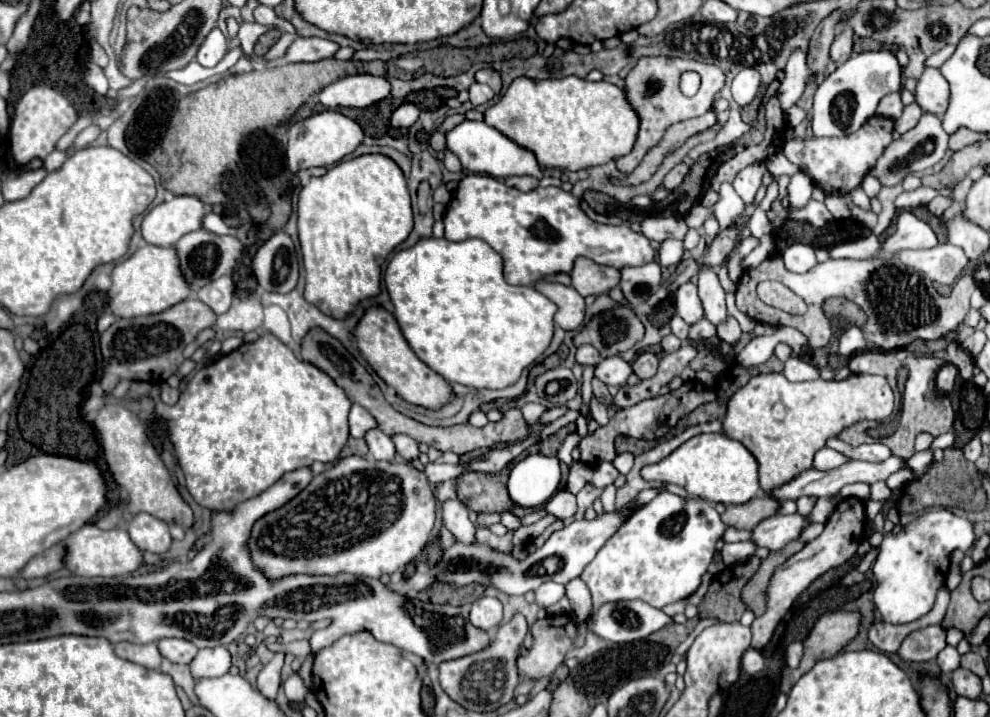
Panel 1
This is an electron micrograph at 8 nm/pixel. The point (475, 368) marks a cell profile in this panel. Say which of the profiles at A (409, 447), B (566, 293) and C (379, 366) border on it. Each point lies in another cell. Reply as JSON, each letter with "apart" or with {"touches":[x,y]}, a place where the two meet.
{"A":"apart","B":{"touches":[550,301]},"C":{"touches":[416,353]}}

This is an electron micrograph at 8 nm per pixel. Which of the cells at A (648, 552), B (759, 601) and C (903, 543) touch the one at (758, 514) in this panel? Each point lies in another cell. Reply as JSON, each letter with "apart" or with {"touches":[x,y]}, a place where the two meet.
{"A":{"touches":[722,520]},"B":"apart","C":"apart"}

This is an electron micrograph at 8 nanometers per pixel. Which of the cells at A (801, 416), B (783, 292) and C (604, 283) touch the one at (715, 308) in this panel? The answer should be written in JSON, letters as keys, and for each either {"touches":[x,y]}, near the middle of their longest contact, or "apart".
{"A":"apart","B":"apart","C":"apart"}

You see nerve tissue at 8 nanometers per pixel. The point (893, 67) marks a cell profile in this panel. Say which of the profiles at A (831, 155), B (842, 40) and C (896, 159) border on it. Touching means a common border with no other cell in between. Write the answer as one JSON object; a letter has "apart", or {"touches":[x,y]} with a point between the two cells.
{"A":{"touches":[849,133]},"B":{"touches":[846,60]},"C":"apart"}

